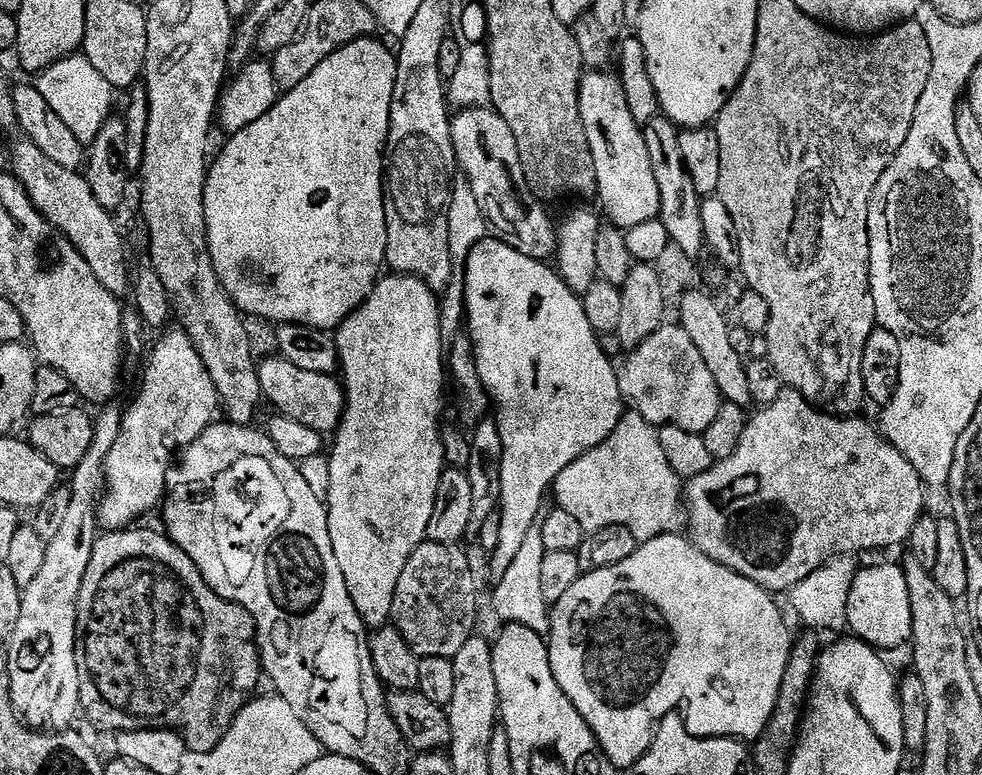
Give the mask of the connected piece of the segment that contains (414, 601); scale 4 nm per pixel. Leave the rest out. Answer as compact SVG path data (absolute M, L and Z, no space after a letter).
M419 544L410 554L402 578L398 578L398 590L394 590L394 606L392 607L391 627L402 634L406 646L414 650L418 657L433 656L434 658L451 658L466 646L466 642L477 631L476 628L476 597L478 591L474 586L467 551L454 544Z

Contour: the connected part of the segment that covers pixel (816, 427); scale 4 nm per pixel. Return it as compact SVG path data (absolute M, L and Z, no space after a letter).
M785 387L775 402L757 412L760 413L756 417L753 415L744 427L742 442L738 442L738 450L734 450L730 458L715 461L712 468L706 470L706 474L691 477L683 489L682 499L686 505L686 532L692 545L702 554L706 554L706 558L742 574L742 578L750 578L750 582L762 586L770 593L788 594L794 586L798 586L798 582L810 578L814 570L818 570L830 560L835 560L837 556L855 557L856 552L872 552L875 548L892 548L895 544L903 545L907 542L914 526L926 512L924 508L926 485L920 479L918 470L914 470L914 466L910 466L907 458L893 444L884 439L875 423L867 424L864 420L856 420L860 418L831 415L809 404L808 399L801 392L796 392L790 387Z

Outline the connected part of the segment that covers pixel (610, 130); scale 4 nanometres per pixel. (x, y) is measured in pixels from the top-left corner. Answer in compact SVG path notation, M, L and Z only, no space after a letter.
M588 70L580 78L580 97L578 106L582 114L582 122L586 126L586 138L590 142L590 150L594 158L596 171L596 190L598 201L604 207L603 215L615 227L627 230L642 222L657 219L660 214L660 199L658 198L658 181L654 178L654 170L650 167L650 153L646 151L646 142L642 126L630 114L629 103L623 94L623 86L619 75L608 70Z

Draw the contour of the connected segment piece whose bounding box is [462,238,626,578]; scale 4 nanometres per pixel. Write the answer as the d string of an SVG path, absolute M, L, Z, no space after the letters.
M481 238L470 250L467 260L463 261L462 268L464 268L462 279L464 282L466 335L472 341L472 353L478 362L478 374L482 378L482 386L488 392L489 401L494 405L494 419L502 440L500 460L501 498L498 509L501 516L501 525L498 531L498 546L490 552L491 575L499 578L506 574L506 570L509 569L515 556L521 550L522 542L525 541L530 526L533 526L541 515L540 507L544 504L544 495L547 492L549 495L550 489L556 483L558 474L562 474L562 470L566 470L566 466L570 466L570 462L582 458L582 454L586 454L590 450L602 446L602 442L606 442L606 438L610 438L610 434L614 434L618 422L626 411L626 396L622 391L621 377L618 375L617 369L616 372L612 369L613 361L604 352L601 337L592 329L590 322L586 319L583 299L573 292L571 286L561 278L555 267L549 266L543 260L526 258L526 254L518 254L518 250L506 246L506 242L501 240Z

